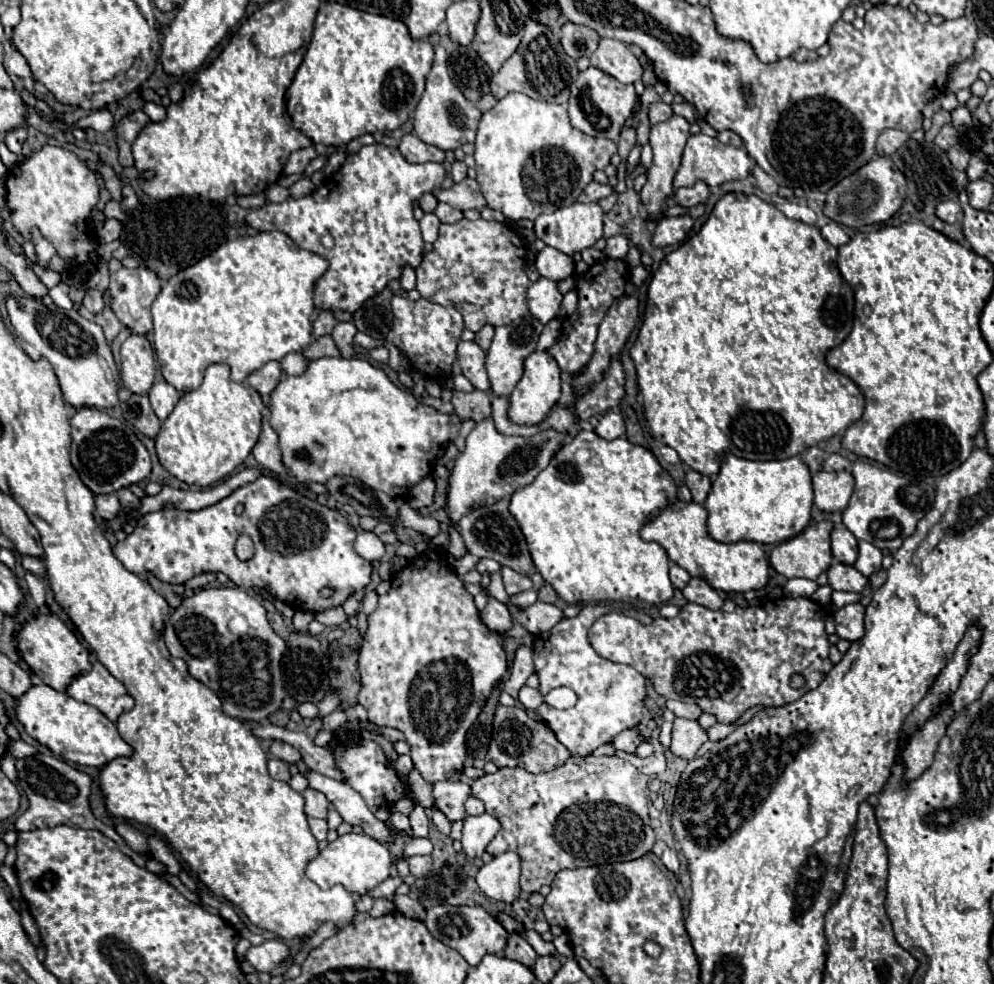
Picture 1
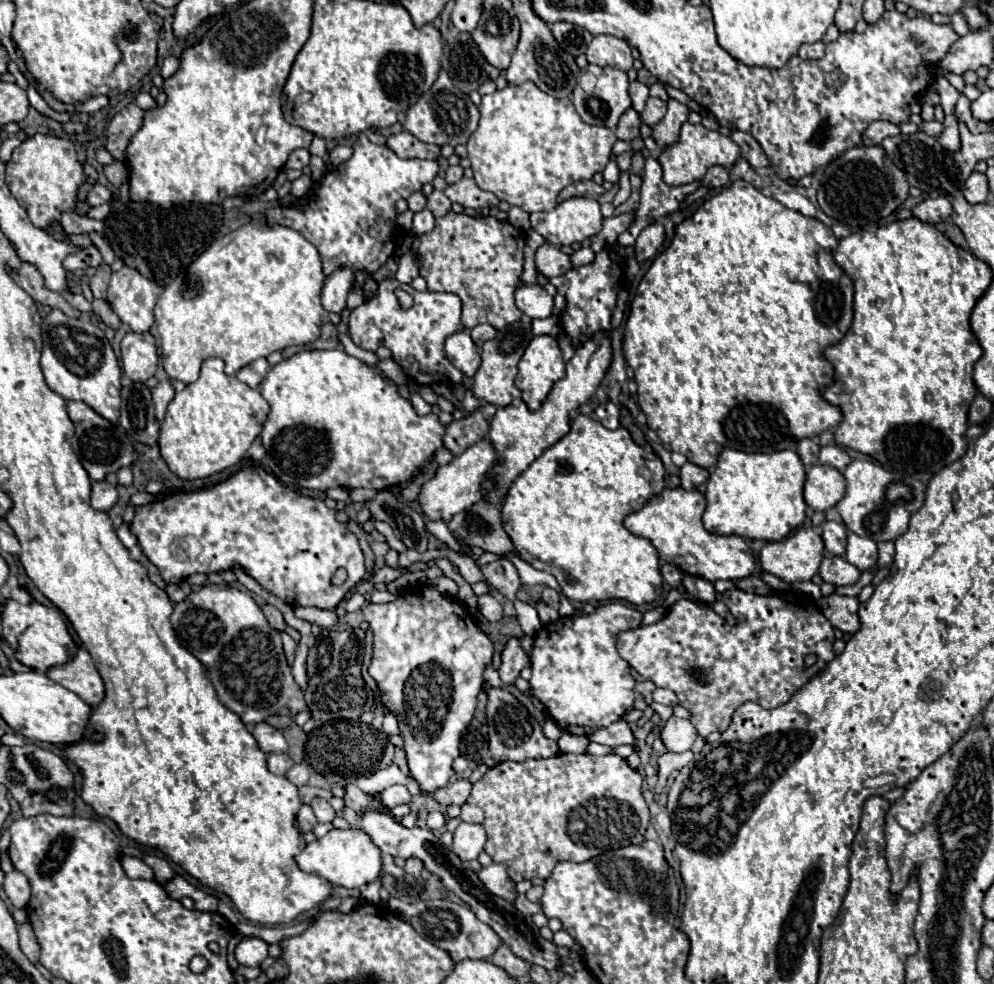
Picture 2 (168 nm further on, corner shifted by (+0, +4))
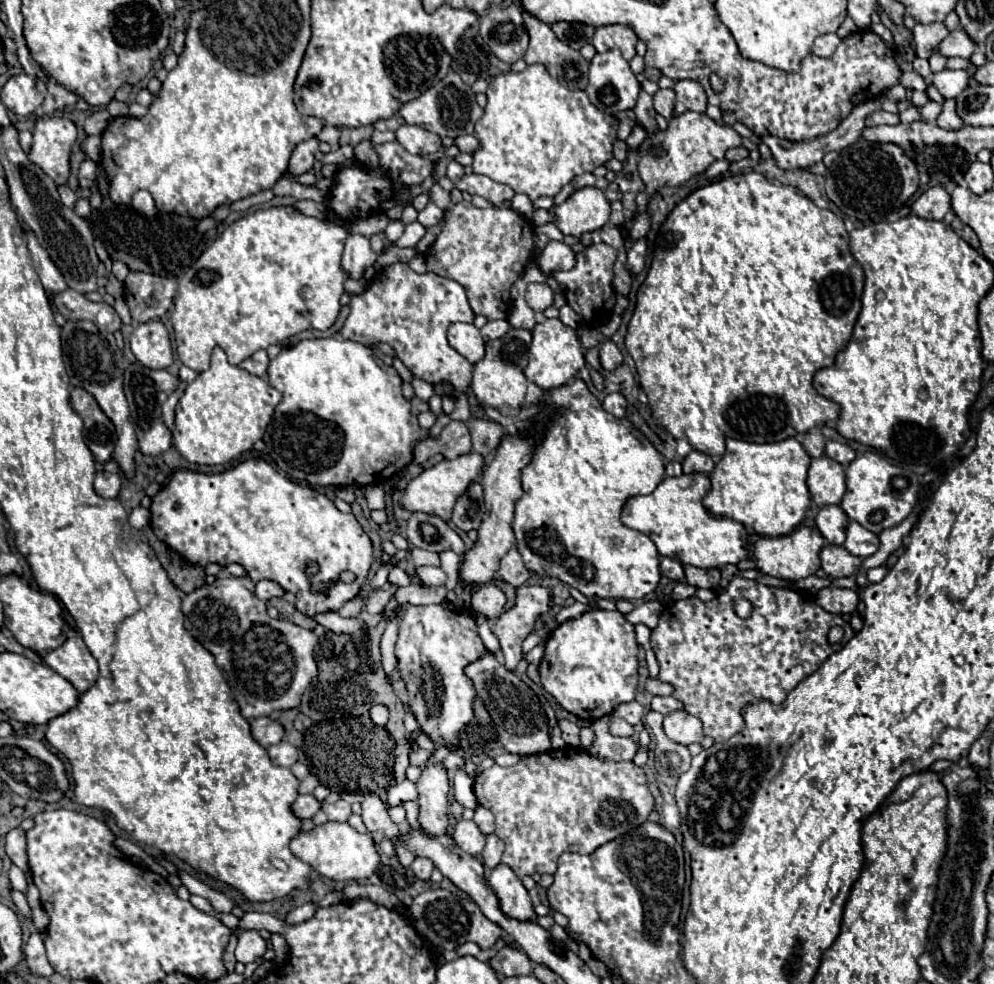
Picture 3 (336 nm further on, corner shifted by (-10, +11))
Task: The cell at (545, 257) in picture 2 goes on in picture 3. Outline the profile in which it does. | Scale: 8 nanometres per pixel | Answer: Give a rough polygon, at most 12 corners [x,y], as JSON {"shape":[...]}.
{"shape":[[549,241],[539,257],[543,273],[569,271],[575,253],[563,241]]}

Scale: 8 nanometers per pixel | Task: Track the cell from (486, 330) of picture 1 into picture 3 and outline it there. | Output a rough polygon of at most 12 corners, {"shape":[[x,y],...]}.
{"shape":[[487,321],[481,327],[485,341],[499,339],[507,333],[507,321]]}

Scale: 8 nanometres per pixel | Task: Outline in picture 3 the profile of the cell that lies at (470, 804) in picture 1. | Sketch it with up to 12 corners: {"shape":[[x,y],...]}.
{"shape":[[475,809],[473,821],[485,835],[495,829],[495,815],[489,809]]}

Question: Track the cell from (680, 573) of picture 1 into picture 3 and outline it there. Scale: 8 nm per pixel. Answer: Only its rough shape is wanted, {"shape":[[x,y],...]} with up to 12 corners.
{"shape":[[661,557],[661,573],[673,581],[685,581],[683,565]]}

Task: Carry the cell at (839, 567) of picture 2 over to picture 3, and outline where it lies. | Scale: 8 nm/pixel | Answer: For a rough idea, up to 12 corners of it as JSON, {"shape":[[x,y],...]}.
{"shape":[[825,545],[821,569],[829,577],[853,577],[859,557],[839,545]]}

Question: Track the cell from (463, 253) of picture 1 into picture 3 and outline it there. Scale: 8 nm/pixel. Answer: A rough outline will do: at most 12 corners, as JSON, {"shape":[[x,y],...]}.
{"shape":[[513,209],[445,211],[427,271],[461,283],[475,315],[507,319],[531,259]]}

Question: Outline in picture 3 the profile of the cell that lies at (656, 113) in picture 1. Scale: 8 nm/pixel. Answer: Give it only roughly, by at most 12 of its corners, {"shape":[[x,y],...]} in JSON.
{"shape":[[659,89],[653,107],[667,121],[673,117],[675,91]]}

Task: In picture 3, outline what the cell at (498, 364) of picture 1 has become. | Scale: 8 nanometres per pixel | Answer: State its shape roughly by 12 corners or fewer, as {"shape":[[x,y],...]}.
{"shape":[[511,327],[475,363],[473,393],[519,409],[531,331]]}

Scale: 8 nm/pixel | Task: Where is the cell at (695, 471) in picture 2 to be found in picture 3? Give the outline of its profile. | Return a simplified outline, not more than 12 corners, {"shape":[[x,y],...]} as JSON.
{"shape":[[691,451],[683,461],[683,473],[711,473],[713,459]]}

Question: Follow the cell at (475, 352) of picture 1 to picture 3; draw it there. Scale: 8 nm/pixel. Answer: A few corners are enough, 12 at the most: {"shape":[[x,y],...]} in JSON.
{"shape":[[453,323],[449,345],[477,363],[485,341],[475,325]]}

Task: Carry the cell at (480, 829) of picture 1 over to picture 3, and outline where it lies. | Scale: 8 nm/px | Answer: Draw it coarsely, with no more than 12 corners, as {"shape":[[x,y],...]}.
{"shape":[[459,821],[453,839],[461,849],[479,855],[485,847],[475,821]]}

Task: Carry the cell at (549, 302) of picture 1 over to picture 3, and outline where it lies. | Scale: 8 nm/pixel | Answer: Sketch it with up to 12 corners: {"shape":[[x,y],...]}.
{"shape":[[529,283],[525,301],[541,313],[553,305],[547,283]]}

